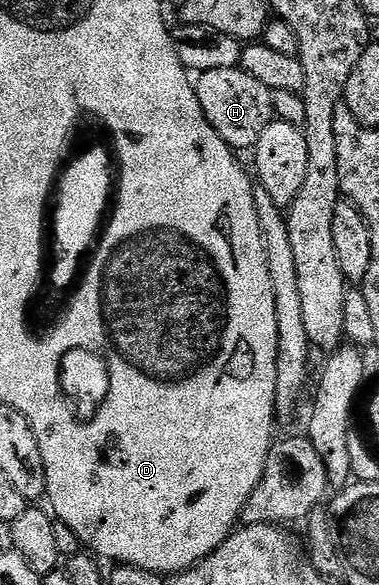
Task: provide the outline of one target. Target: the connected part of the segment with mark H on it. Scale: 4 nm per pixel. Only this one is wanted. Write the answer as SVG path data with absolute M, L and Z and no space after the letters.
M239 67L204 71L194 80L193 86L209 125L213 125L221 141L228 143L236 153L250 152L255 148L261 133L265 133L275 119L273 93L261 85L257 77L249 77L249 73Z

